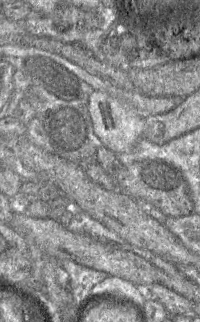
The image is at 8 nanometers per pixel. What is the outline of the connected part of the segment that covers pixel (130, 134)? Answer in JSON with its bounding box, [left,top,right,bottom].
[88,91,146,154]

